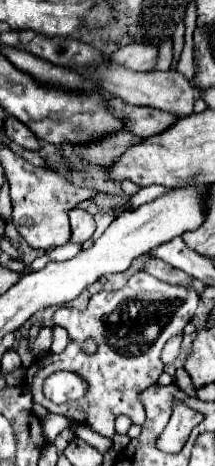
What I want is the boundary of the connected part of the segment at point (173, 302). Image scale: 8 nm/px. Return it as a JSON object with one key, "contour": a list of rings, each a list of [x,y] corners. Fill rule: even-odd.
{"contour":[[[135,273],[129,283],[119,291],[99,291],[91,295],[85,311],[73,307],[59,307],[53,315],[53,323],[69,331],[69,345],[65,351],[33,363],[27,369],[27,385],[35,403],[43,405],[49,413],[65,415],[77,423],[91,427],[103,437],[113,437],[113,421],[117,415],[127,415],[133,423],[145,423],[143,405],[137,393],[149,387],[165,369],[161,351],[165,343],[181,335],[185,325],[195,315],[199,295],[193,289],[167,285],[147,273]],[[93,339],[97,343],[95,353],[85,353],[83,343]],[[53,371],[73,371],[87,379],[89,389],[81,403],[55,405],[43,395],[43,381]]]}

